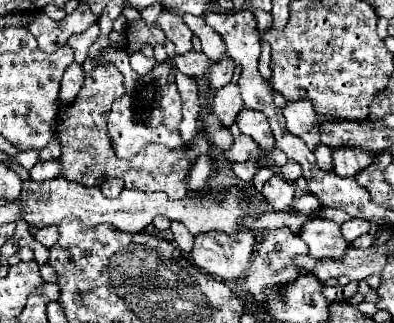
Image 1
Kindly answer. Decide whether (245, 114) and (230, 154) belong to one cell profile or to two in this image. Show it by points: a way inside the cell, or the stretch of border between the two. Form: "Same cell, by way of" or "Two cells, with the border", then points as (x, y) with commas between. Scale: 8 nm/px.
Two cells, with the border (241, 132), (244, 135), (247, 135), (248, 137), (254, 139), (254, 141), (258, 143), (258, 145), (260, 146), (260, 149), (262, 151), (267, 152)

